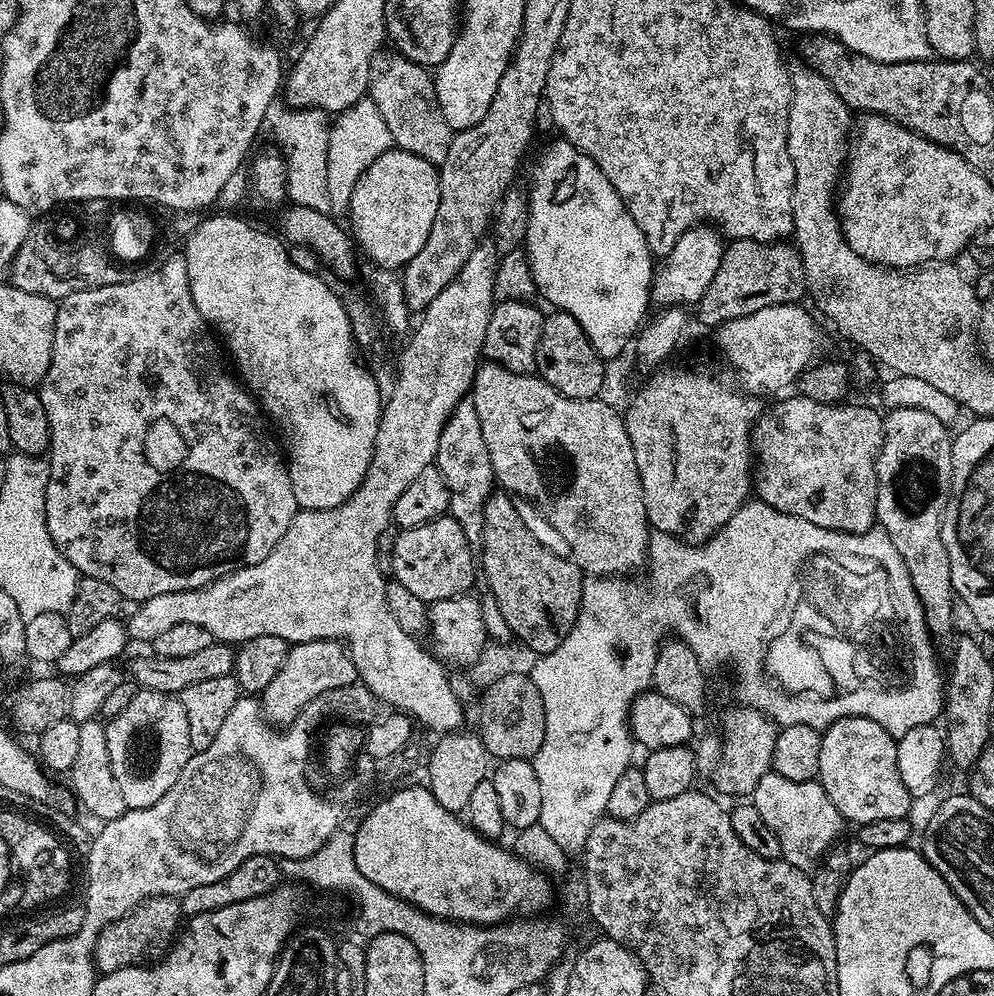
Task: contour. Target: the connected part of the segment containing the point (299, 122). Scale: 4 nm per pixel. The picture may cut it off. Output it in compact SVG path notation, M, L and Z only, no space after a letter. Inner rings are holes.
M281 106L273 109L270 126L272 124L276 138L280 145L279 149L286 161L286 195L292 203L306 206L308 209L329 213L329 198L327 197L327 151L329 149L329 130L331 128L331 117L329 113L321 108L290 108L284 109Z

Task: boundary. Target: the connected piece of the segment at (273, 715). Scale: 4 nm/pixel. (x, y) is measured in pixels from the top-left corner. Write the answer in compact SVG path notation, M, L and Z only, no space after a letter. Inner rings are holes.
M311 640L291 645L286 654L286 662L282 662L282 670L274 674L270 686L262 693L262 711L269 724L287 726L292 719L318 694L326 694L326 690L338 690L357 683L356 667L347 647L339 640Z

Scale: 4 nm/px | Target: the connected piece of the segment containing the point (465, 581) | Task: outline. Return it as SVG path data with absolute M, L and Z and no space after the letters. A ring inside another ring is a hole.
M447 514L434 518L422 526L403 529L396 536L392 558L391 575L394 577L395 583L406 586L406 590L410 590L410 594L415 594L428 604L465 595L471 589L468 587L478 580L478 560L474 555L473 545L469 544L466 534L462 534L462 526L458 526L458 522L454 522L454 518Z

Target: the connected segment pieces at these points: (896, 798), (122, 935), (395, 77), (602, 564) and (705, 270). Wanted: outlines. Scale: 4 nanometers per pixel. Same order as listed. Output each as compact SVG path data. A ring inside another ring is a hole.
M851 716L834 722L829 728L823 729L820 741L822 754L818 754L820 784L826 790L830 802L844 817L845 821L859 826L866 822L878 822L882 818L905 818L909 815L914 804L914 797L906 790L902 782L902 774L898 774L898 750L896 749L897 737L886 734L878 722L870 722L870 718Z
M151 896L137 908L130 910L121 920L115 920L100 931L100 936L96 939L96 949L92 952L97 973L159 961L172 947L181 928L179 899L174 896Z
M392 54L381 68L379 65L373 71L370 98L374 106L378 106L378 114L382 114L395 147L401 148L403 152L418 154L418 158L426 158L426 162L437 166L446 162L454 129L442 114L434 76L429 69L410 62L402 55Z
M491 362L481 363L476 369L470 399L474 410L478 410L478 422L482 426L482 438L490 454L496 484L503 491L520 498L540 496L540 472L536 472L532 456L536 456L544 444L564 444L564 448L572 452L572 460L576 460L576 484L572 484L572 492L568 492L564 500L556 500L556 508L552 508L552 516L546 524L564 539L571 559L575 560L581 572L589 577L624 578L635 568L645 567L650 535L648 511L640 489L638 466L634 462L634 446L630 446L630 434L626 434L624 418L619 411L615 412L604 398L566 398L541 380L539 375L514 374L514 370L506 370L500 364Z
M707 223L695 224L693 228L687 228L674 242L674 250L666 254L655 265L652 273L652 291L650 300L653 305L661 309L673 306L699 305L702 294L706 294L714 273L718 271L718 262L722 262L722 254L726 247L726 240L715 227Z

